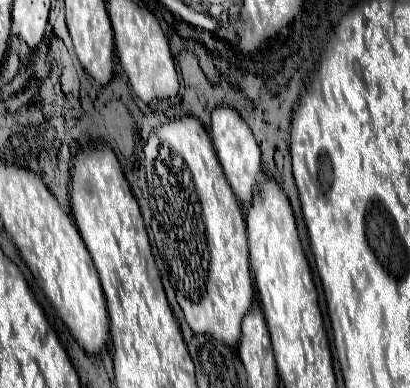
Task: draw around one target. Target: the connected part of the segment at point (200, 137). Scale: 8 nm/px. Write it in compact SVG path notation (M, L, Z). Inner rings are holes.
M188 115L170 121L160 129L160 133L160 141L168 145L172 153L184 159L186 167L196 179L196 191L200 191L200 203L204 203L204 231L208 231L208 275L204 275L204 295L176 295L176 299L194 333L212 335L226 345L236 345L240 341L242 317L250 309L254 297L246 221L236 195L224 179L224 171L216 159L210 135L200 119Z

